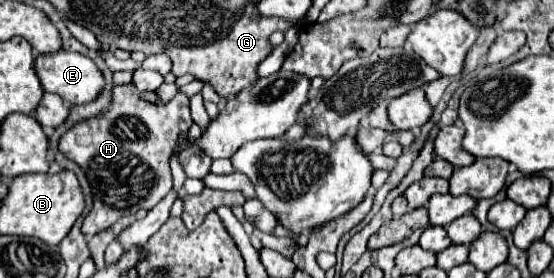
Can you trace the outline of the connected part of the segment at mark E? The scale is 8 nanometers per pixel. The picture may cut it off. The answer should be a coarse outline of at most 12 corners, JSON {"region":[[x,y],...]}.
{"region":[[81,53],[37,57],[47,93],[71,107],[95,101],[103,73]]}

